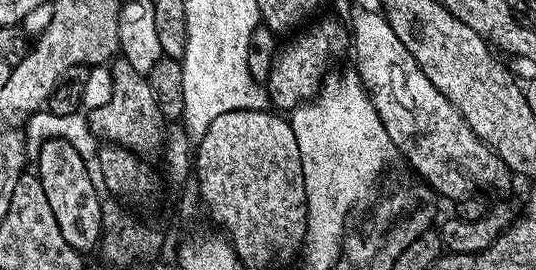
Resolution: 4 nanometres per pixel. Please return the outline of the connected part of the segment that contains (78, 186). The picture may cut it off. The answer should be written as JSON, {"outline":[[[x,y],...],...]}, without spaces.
{"outline":[[[50,139],[42,144],[40,154],[34,159],[35,165],[42,192],[46,192],[46,201],[50,203],[54,218],[58,221],[62,238],[79,254],[86,254],[91,249],[93,251],[103,237],[102,212],[105,207],[100,203],[101,191],[94,181],[93,171],[92,174],[88,171],[89,163],[84,162],[66,140]]]}

